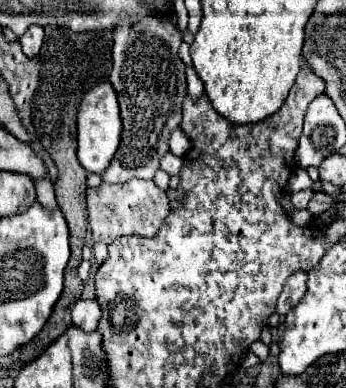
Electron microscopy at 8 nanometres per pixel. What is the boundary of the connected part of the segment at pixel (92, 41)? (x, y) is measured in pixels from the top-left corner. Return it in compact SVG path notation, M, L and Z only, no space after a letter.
M45 27L45 41L39 53L41 59L39 89L35 91L31 103L31 123L35 127L39 141L43 143L43 147L47 149L47 153L51 155L51 159L59 169L55 193L59 209L65 215L69 227L71 259L65 269L65 289L61 293L61 299L57 301L57 307L53 307L53 315L49 317L49 323L43 327L43 331L33 339L33 343L25 345L19 351L19 367L37 359L49 347L49 343L53 343L71 325L71 315L69 315L71 305L81 297L83 291L83 281L77 275L77 267L81 263L81 247L85 243L85 233L87 233L87 205L85 205L87 171L81 167L77 159L77 111L85 91L109 79L111 43L113 43L111 31L71 33L67 31L67 27Z

